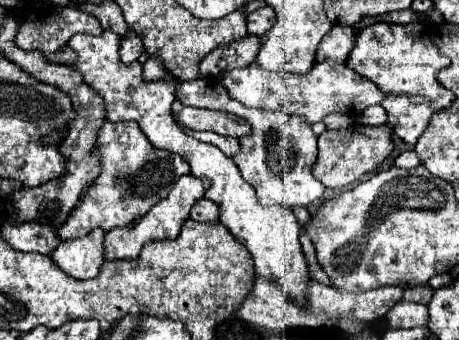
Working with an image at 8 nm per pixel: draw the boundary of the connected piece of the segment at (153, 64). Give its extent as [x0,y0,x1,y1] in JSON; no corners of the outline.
[143,56,169,80]

